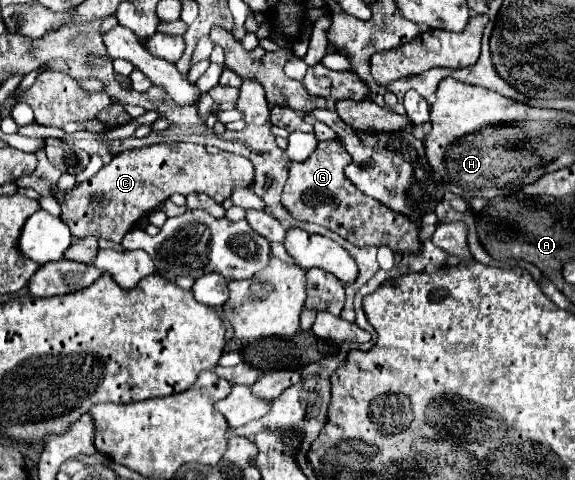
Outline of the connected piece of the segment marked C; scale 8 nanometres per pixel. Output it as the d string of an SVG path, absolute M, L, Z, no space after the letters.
M161 142L137 150L125 150L113 156L113 160L93 178L75 186L67 196L57 194L57 188L53 188L53 196L61 204L61 218L75 238L97 236L121 242L127 230L131 230L149 210L155 210L175 192L183 196L203 192L217 204L223 204L231 198L235 188L247 188L253 180L255 170L245 156L231 152L209 154L203 144L193 142Z

